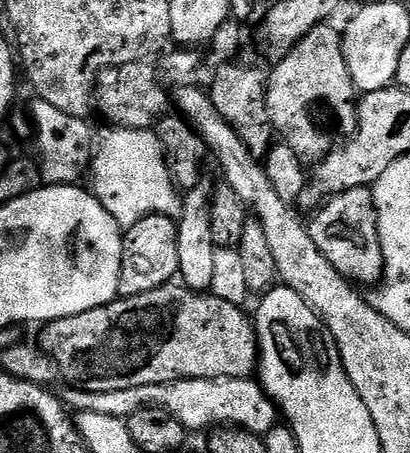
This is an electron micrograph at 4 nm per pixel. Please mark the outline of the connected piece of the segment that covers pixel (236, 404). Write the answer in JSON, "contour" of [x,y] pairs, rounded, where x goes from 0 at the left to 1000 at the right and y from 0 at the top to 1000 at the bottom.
{"contour":[[[612,834],[432,839],[402,848],[363,848],[344,857],[295,857],[285,865],[217,865],[180,857],[156,863],[156,870],[149,870],[154,894],[183,909],[246,909],[254,918],[285,918],[307,927],[324,909],[376,901],[412,909],[459,954],[505,947],[512,951],[517,945],[580,945],[605,949],[610,958],[646,962],[685,923],[668,883],[644,865],[629,841]]]}

